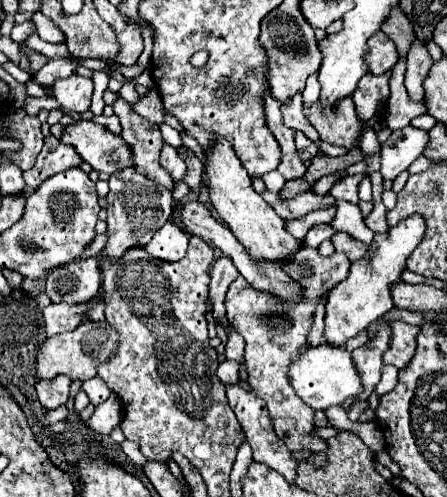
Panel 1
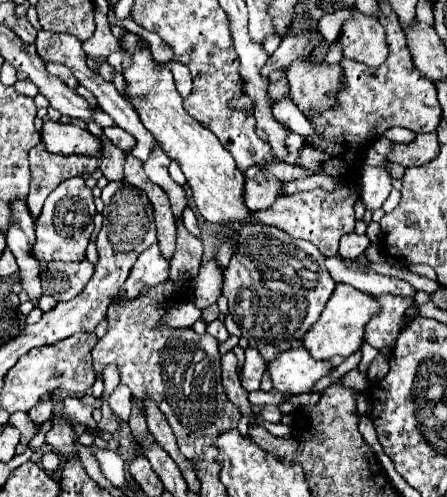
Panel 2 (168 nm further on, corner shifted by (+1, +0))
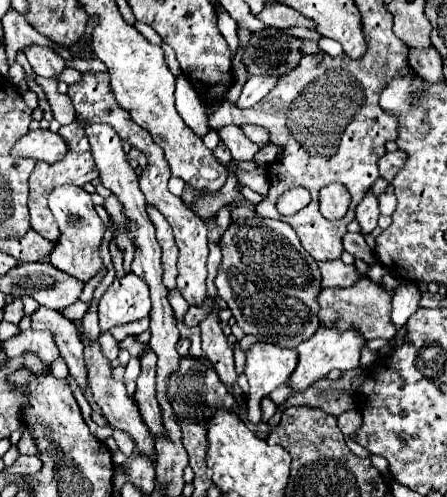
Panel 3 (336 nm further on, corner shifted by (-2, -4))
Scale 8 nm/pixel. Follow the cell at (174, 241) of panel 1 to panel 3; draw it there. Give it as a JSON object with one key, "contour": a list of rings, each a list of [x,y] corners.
{"contour":[[[132,272],[106,290],[98,302],[100,334],[108,332],[112,326],[120,326],[132,320],[146,318],[150,312],[150,292],[142,278]]]}

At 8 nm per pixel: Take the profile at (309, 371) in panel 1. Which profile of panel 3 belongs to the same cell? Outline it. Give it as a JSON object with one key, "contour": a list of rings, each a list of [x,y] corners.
{"contour":[[[256,342],[246,352],[244,374],[250,384],[248,418],[252,424],[260,424],[260,400],[274,388],[286,384],[298,364],[298,354],[278,344]]]}

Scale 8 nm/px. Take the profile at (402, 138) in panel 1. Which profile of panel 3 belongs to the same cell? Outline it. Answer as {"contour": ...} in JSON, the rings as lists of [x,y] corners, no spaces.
{"contour":[[[368,194],[356,208],[356,222],[360,224],[360,234],[372,234],[378,220],[378,198]]]}

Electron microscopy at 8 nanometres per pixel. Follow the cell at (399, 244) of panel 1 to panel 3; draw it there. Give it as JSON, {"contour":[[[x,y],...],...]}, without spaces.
{"contour":[[[318,328],[318,332],[312,338],[304,340],[300,346],[296,346],[296,352],[298,352],[296,372],[292,372],[292,378],[288,378],[286,386],[290,386],[294,392],[304,392],[314,382],[326,378],[326,374],[334,368],[338,368],[342,372],[360,368],[360,352],[362,352],[364,344],[366,344],[366,340],[356,330],[338,332],[336,328]]]}

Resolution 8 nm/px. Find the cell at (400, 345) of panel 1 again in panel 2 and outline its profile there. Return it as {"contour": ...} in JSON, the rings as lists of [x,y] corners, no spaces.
{"contour":[[[381,294],[377,300],[381,304],[381,312],[369,320],[365,328],[365,342],[377,350],[393,350],[397,336],[403,330],[403,314],[413,304],[413,300],[391,294]]]}

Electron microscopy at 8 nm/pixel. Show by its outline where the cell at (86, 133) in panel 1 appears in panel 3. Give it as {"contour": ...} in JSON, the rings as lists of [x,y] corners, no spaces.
{"contour":[[[50,130],[28,132],[12,148],[12,156],[24,156],[24,158],[32,158],[36,162],[48,162],[48,164],[62,160],[64,152],[66,152],[66,142],[60,140],[56,132],[50,132]]]}

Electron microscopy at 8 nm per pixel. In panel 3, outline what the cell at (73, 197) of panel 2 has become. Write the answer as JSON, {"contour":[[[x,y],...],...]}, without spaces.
{"contour":[[[62,186],[56,188],[50,194],[48,202],[58,226],[60,226],[60,240],[54,246],[54,252],[50,254],[50,264],[62,272],[68,272],[68,276],[76,276],[80,282],[92,280],[104,266],[100,258],[100,244],[106,232],[106,224],[98,216],[90,194],[84,188],[78,186]]]}

